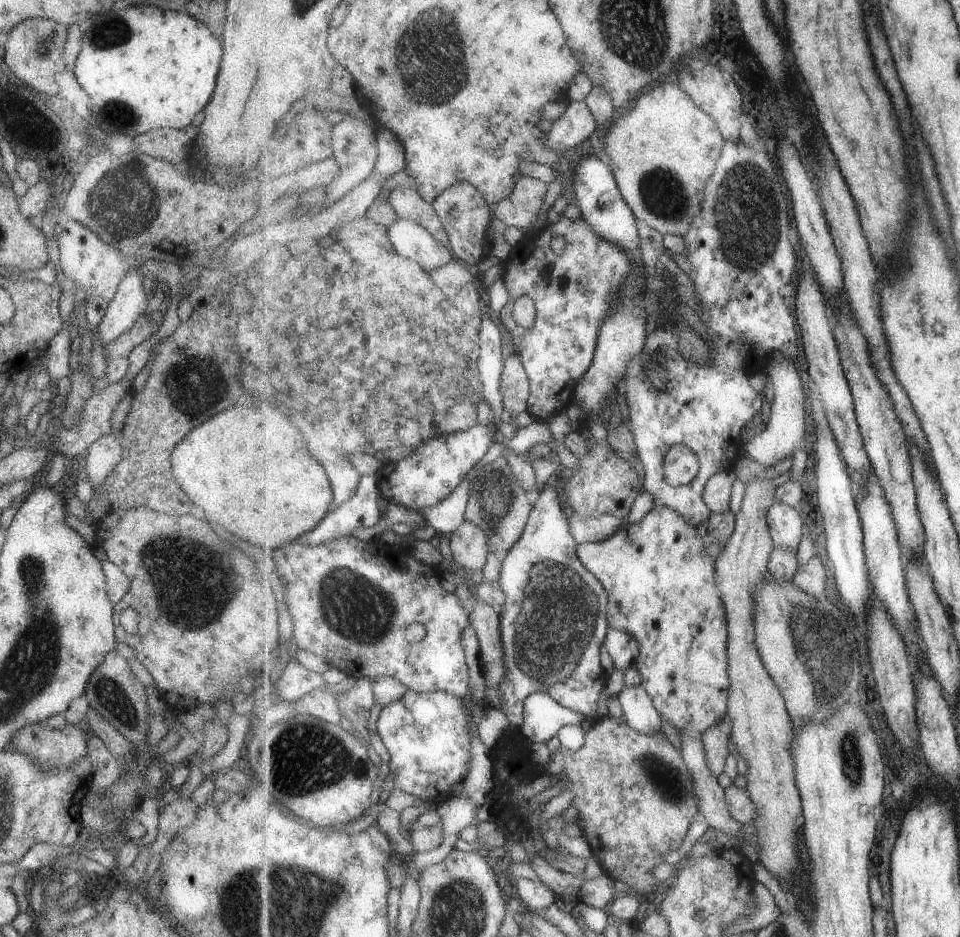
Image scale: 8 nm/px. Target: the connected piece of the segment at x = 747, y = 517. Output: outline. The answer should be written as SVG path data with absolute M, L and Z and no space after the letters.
M755 480L745 486L736 527L723 552L716 558L716 581L724 598L728 618L729 676L732 682L728 698L728 714L733 721L732 742L748 766L748 785L753 802L758 806L755 826L761 845L758 860L780 883L783 890L791 885L791 872L797 864L797 818L803 816L804 802L796 781L793 745L796 732L787 710L782 690L769 674L756 645L754 625L755 599L758 587L769 576L768 564L774 540L767 515L774 503L771 480Z

